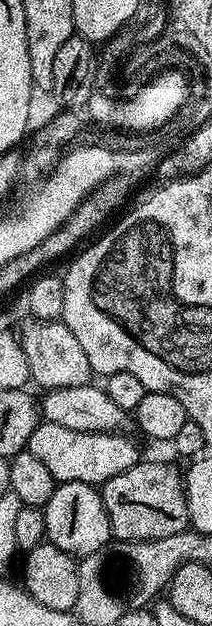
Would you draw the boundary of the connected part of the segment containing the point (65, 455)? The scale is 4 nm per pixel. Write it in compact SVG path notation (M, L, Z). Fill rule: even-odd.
M42 421L31 432L28 450L36 456L55 476L57 483L82 482L88 486L100 487L111 476L119 476L119 472L127 472L139 461L136 446L122 433L88 434L75 432L71 428L63 428L59 424Z

